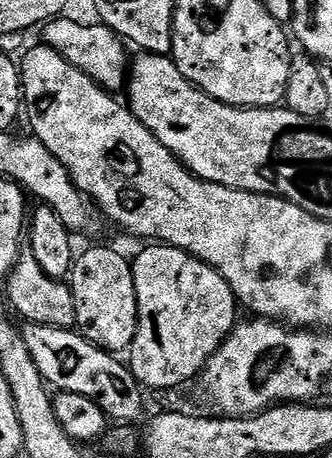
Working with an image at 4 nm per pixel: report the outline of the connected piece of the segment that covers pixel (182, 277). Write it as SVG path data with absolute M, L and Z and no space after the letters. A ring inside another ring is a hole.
M162 243L148 245L151 246L133 257L139 326L129 350L129 368L144 390L175 389L194 377L196 380L207 361L223 346L223 341L237 324L237 298L223 276L211 265L198 261L193 254Z

